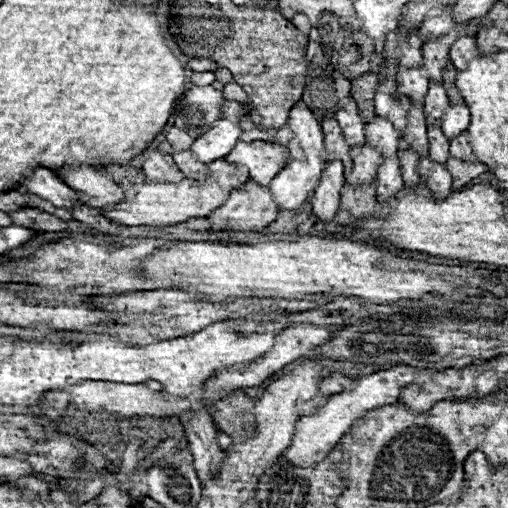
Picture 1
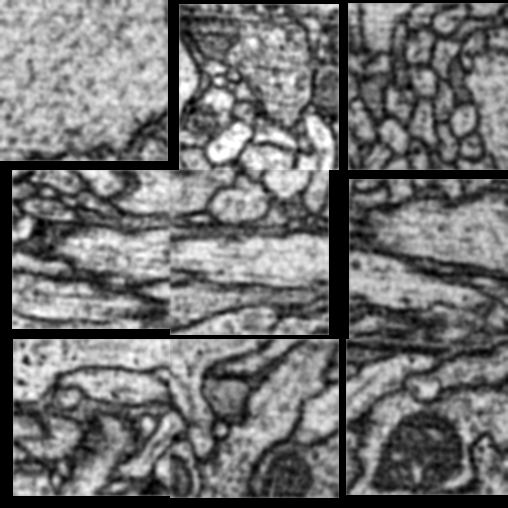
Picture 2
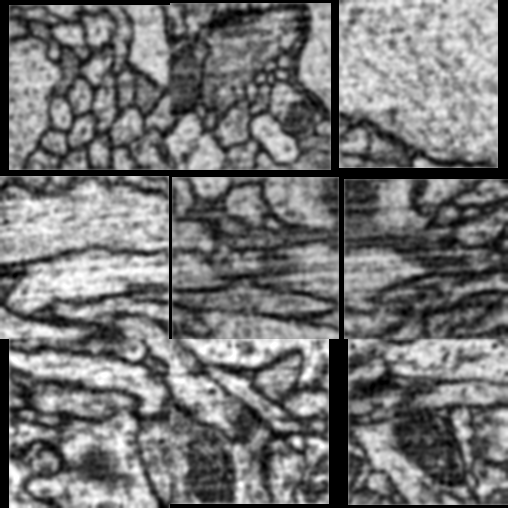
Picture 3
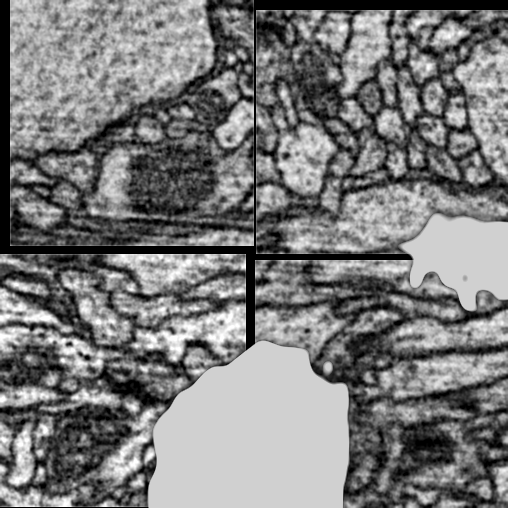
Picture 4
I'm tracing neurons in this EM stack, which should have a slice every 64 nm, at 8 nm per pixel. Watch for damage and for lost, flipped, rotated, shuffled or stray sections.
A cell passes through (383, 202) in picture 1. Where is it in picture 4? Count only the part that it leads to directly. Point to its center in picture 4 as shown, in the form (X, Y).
(397, 162)

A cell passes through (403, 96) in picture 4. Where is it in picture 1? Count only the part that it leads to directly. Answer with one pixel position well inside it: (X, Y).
(416, 135)

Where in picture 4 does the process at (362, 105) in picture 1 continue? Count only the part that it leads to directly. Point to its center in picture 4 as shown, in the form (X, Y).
(371, 96)

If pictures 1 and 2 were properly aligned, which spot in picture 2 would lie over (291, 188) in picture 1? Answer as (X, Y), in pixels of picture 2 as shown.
(281, 183)

